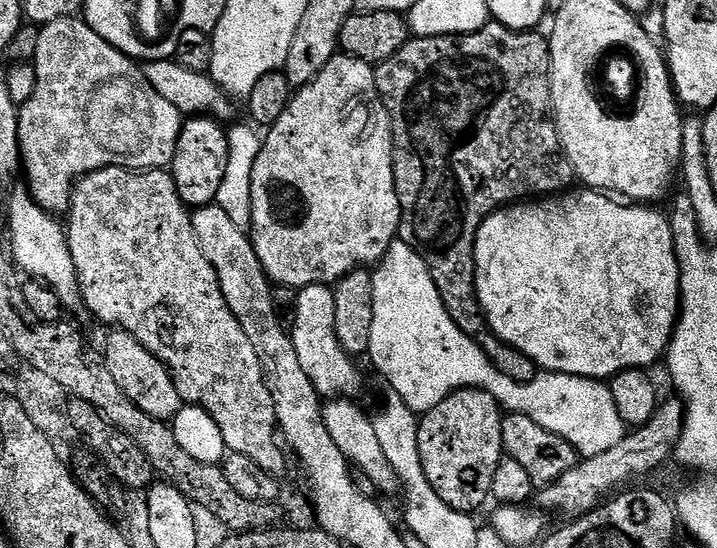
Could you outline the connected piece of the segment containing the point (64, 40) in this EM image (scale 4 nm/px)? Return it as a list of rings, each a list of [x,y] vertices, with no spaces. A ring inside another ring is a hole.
[[[64,16],[43,25],[34,65],[37,85],[30,100],[20,105],[20,155],[23,175],[28,175],[27,191],[40,207],[53,214],[67,213],[77,180],[103,168],[147,170],[171,165],[182,127],[181,112],[150,86],[137,61],[110,46],[87,20]]]

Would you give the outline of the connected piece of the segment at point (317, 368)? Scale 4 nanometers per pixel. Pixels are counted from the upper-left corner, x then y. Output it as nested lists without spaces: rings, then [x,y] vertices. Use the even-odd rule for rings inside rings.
[[[311,284],[299,289],[296,298],[296,321],[290,325],[290,335],[294,342],[294,350],[298,350],[298,362],[302,362],[302,370],[306,370],[306,375],[310,377],[310,382],[314,382],[316,391],[321,397],[328,398],[335,394],[340,398],[356,398],[360,387],[364,384],[364,376],[360,373],[359,366],[356,365],[359,363],[349,356],[346,350],[342,350],[338,342],[334,318],[334,291],[329,285]]]

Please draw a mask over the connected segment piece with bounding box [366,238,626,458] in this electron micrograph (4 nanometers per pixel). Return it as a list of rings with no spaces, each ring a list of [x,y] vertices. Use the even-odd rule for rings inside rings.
[[[393,240],[388,253],[375,265],[372,285],[374,322],[370,322],[370,346],[366,356],[367,359],[372,359],[372,364],[380,371],[381,378],[392,387],[389,389],[398,398],[402,398],[402,402],[411,412],[423,414],[434,410],[438,402],[442,402],[449,394],[458,392],[461,388],[481,388],[483,392],[489,392],[501,406],[506,406],[508,412],[526,414],[534,418],[538,426],[566,438],[566,442],[570,442],[570,446],[574,446],[574,450],[581,457],[606,454],[606,450],[622,442],[626,434],[626,425],[618,414],[618,406],[614,404],[611,387],[605,381],[545,371],[541,371],[525,384],[514,382],[514,378],[506,378],[506,374],[498,370],[491,355],[487,351],[484,353],[476,345],[479,343],[456,324],[454,318],[450,318],[424,257],[403,240]]]

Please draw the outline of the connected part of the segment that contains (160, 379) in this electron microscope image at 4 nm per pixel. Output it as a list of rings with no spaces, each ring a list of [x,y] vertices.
[[[112,330],[109,333],[108,341],[102,347],[104,365],[110,370],[114,382],[122,386],[122,394],[126,394],[126,398],[130,398],[138,410],[156,420],[172,421],[180,413],[182,401],[167,366],[157,356],[150,354],[150,350],[146,350],[146,346],[142,346],[142,342],[138,342],[138,338],[129,332]]]

